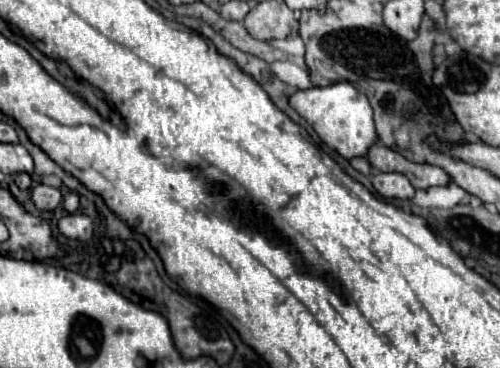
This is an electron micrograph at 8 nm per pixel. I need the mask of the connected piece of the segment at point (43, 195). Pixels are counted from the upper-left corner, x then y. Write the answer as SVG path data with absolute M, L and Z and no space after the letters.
M37 185L31 191L31 199L33 203L41 209L41 211L53 211L59 203L61 203L61 191L49 185Z

